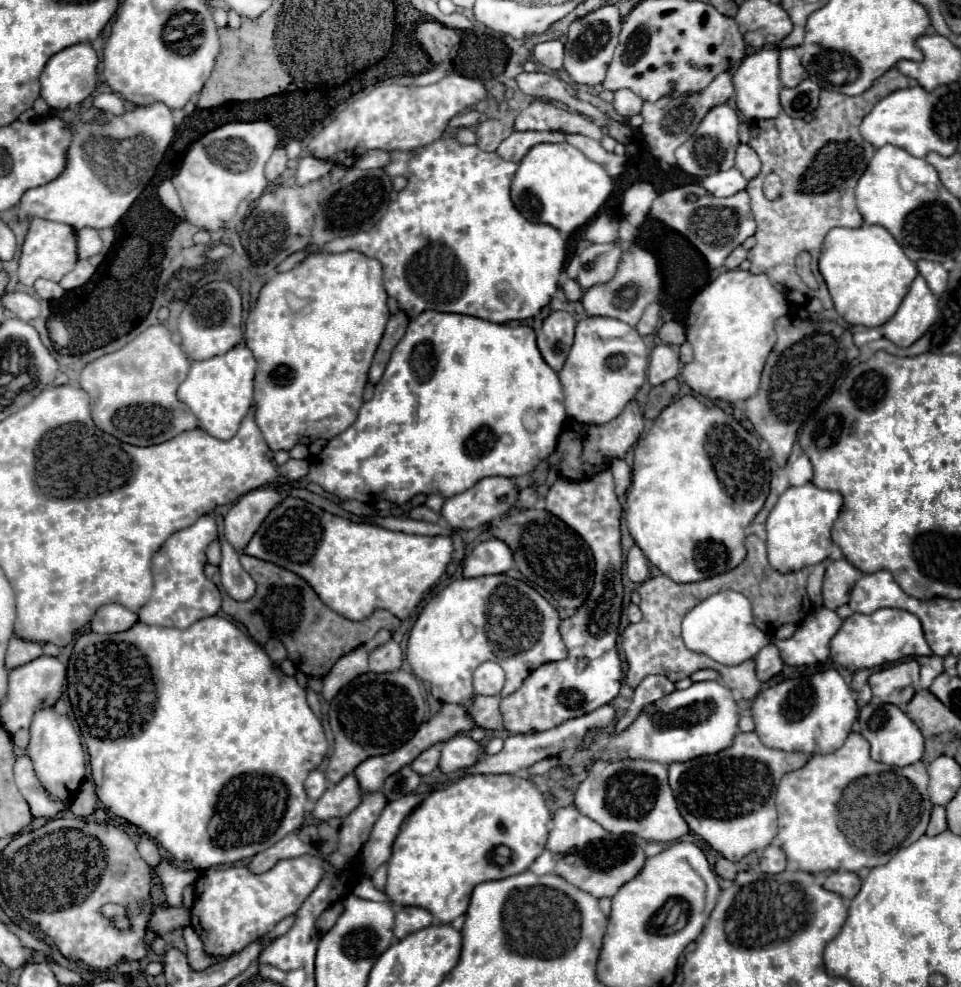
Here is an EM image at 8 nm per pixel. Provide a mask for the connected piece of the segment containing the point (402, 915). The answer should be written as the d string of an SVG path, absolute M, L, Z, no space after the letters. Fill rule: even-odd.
M406 906L406 908L398 908L396 910L396 920L394 920L394 936L396 938L404 938L410 932L422 930L424 926L432 924L432 914L424 908L416 908L416 906Z

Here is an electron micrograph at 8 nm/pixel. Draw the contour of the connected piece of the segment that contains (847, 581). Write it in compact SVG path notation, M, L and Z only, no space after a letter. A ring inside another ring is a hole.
M842 558L832 562L826 568L826 576L824 576L824 588L822 588L824 606L830 610L836 610L838 606L848 604L850 590L858 578L860 578L858 568L854 568L848 560Z

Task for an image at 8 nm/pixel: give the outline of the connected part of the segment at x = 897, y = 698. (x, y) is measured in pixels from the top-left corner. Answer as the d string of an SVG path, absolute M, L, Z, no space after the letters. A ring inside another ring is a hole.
M916 660L900 662L896 666L874 672L868 684L876 698L886 704L908 704L920 690L920 664Z

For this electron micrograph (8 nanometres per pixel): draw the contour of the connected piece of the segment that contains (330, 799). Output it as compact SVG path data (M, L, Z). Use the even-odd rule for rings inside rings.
M354 774L344 776L334 788L328 788L324 796L316 802L312 814L318 820L344 818L362 802L362 788Z

